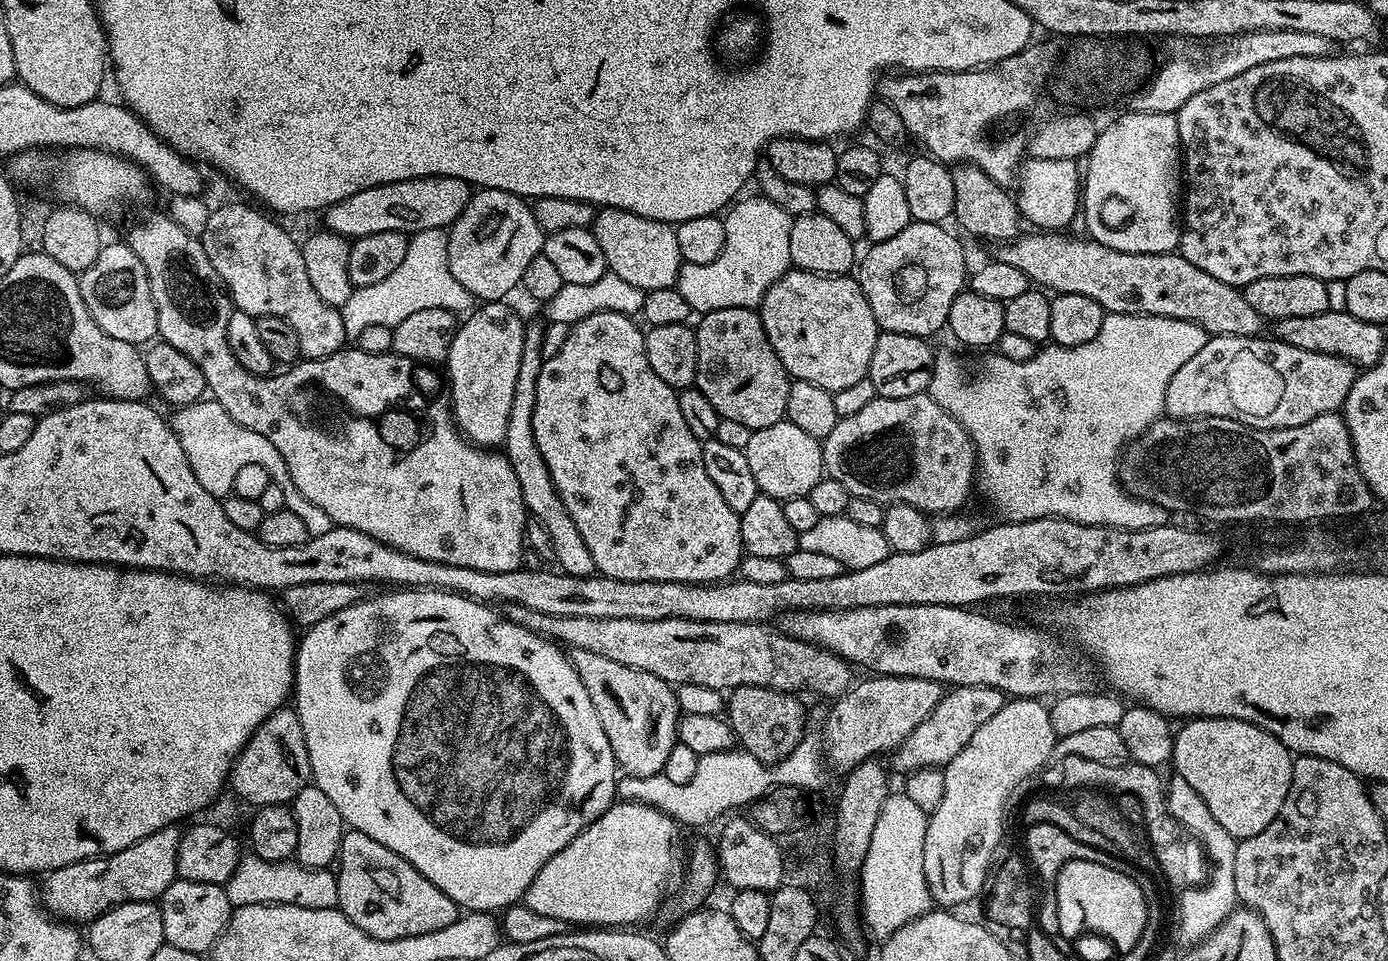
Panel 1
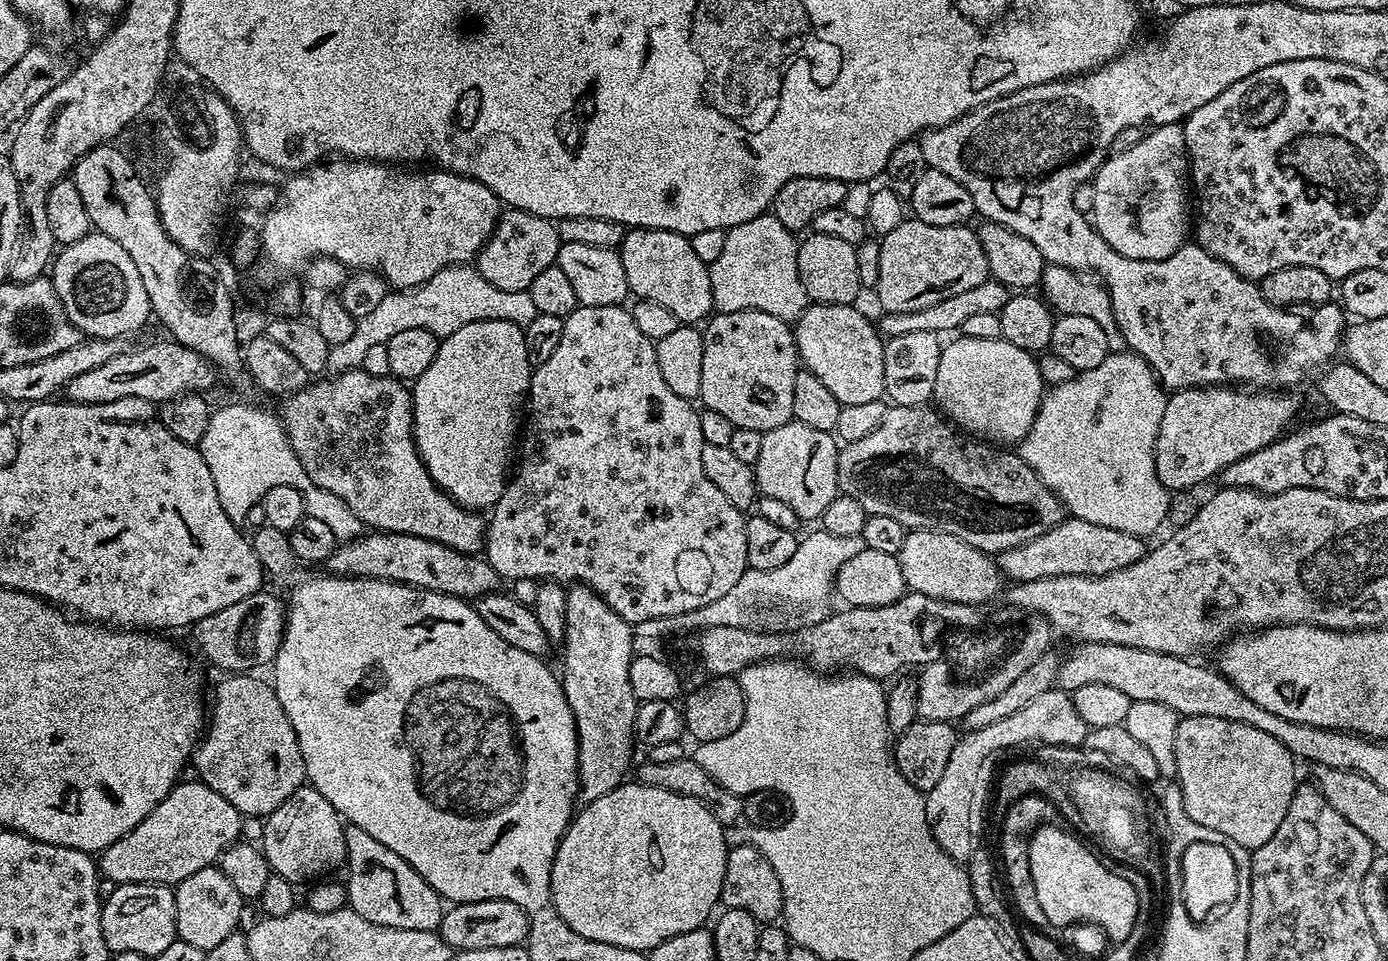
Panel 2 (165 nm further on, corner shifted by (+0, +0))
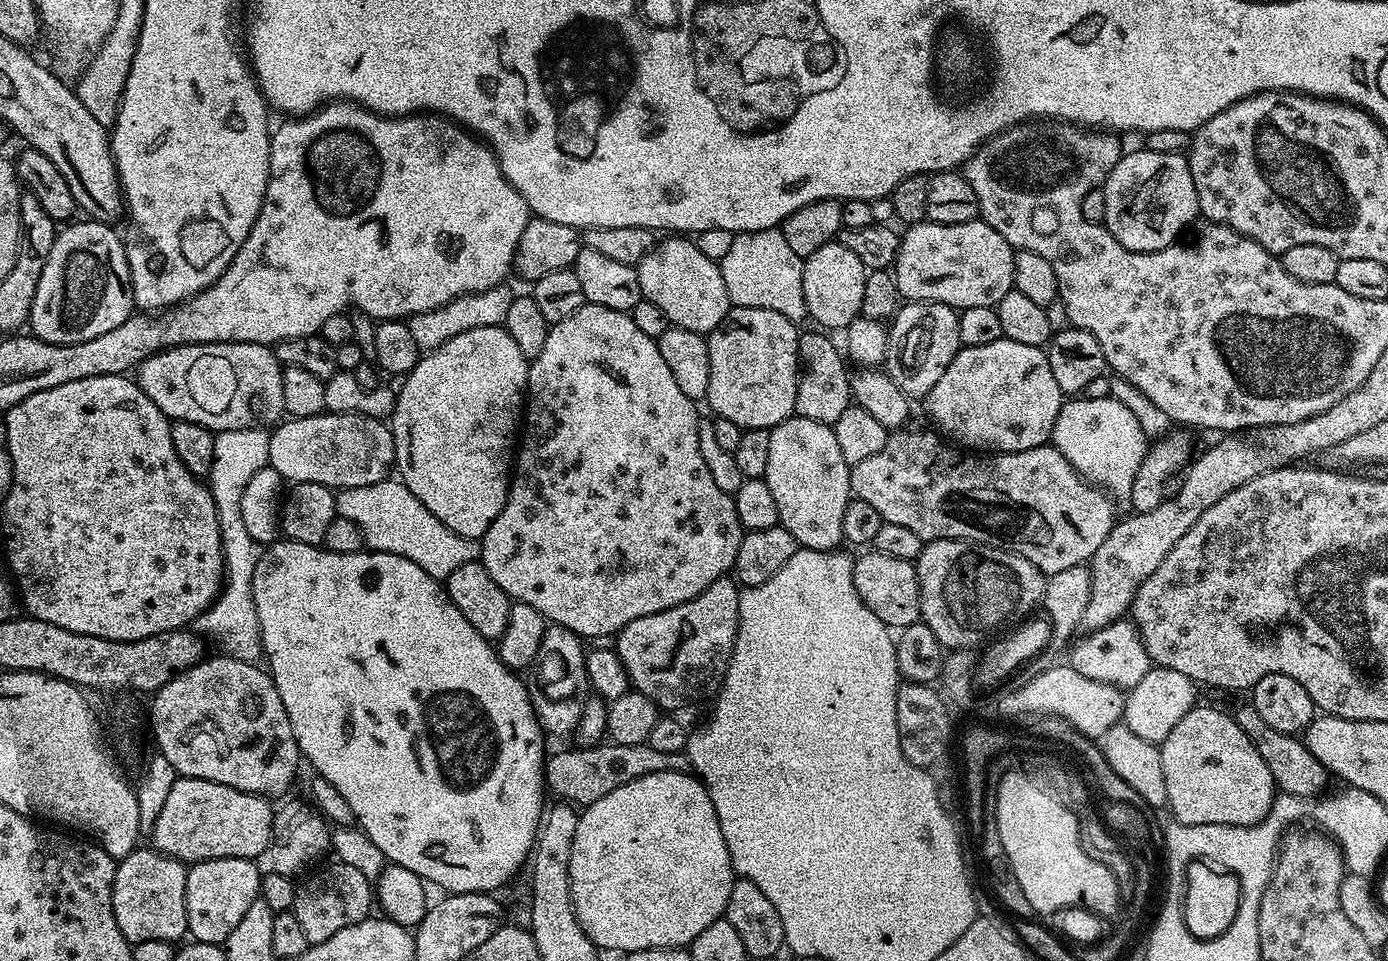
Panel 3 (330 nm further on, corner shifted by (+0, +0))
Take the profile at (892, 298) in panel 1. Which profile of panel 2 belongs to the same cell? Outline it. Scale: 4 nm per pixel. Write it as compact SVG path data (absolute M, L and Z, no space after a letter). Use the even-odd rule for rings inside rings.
M904 218L879 241L874 295L884 307L885 313L926 310L926 306L934 306L934 302L942 302L942 298L950 298L950 294L962 294L962 290L971 290L973 286L989 279L989 276L988 263L980 249L980 241L971 227L962 224L930 226L915 218Z

